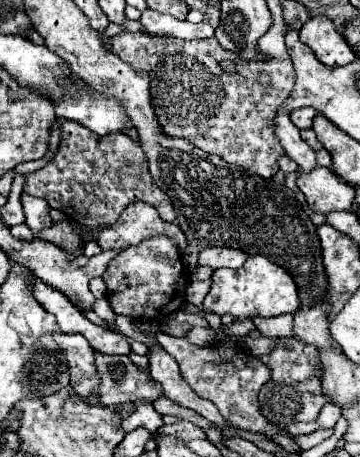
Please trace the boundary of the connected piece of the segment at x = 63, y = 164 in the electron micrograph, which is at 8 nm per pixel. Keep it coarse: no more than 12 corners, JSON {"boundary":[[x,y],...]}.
{"boundary":[[61,123],[61,147],[25,193],[85,227],[135,201],[175,221],[139,143]]}

